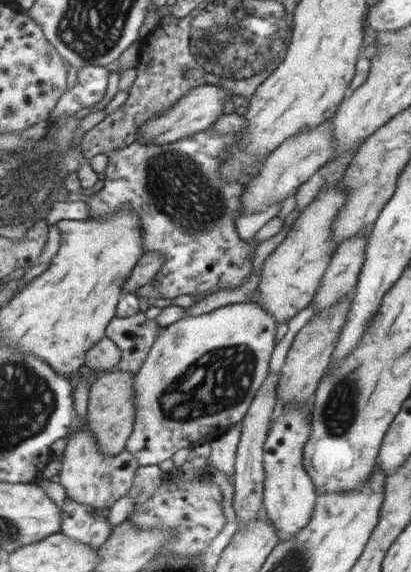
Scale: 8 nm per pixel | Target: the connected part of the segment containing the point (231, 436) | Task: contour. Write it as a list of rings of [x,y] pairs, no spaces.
[[[237,424],[229,427],[225,434],[221,434],[219,438],[215,438],[208,443],[210,452],[207,464],[226,474],[230,483],[233,480],[233,463],[235,452],[237,452],[237,444],[239,444],[239,436],[241,436],[241,430]]]

